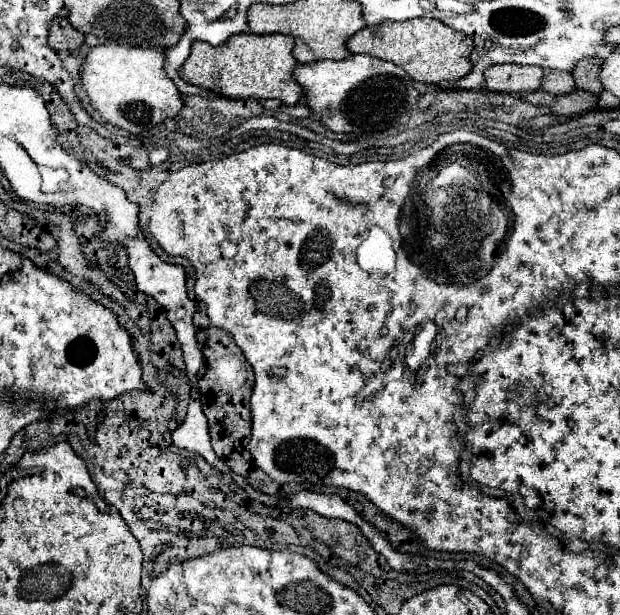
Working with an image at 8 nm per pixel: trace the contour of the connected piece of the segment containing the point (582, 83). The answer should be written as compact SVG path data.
M585 58L585 60L577 62L577 66L571 70L575 88L591 92L591 94L599 94L603 90L599 84L599 68L601 68L599 58Z

